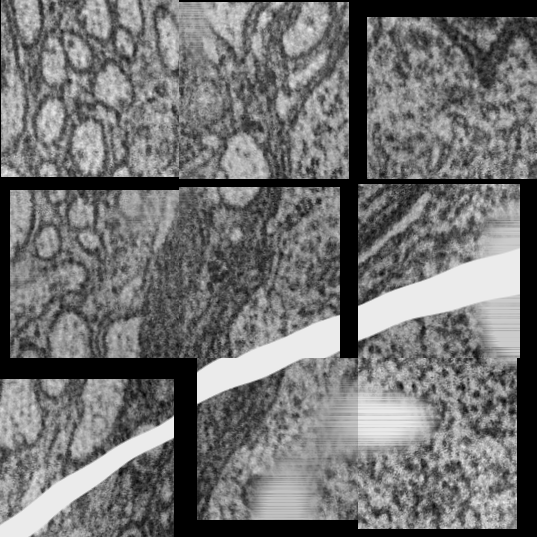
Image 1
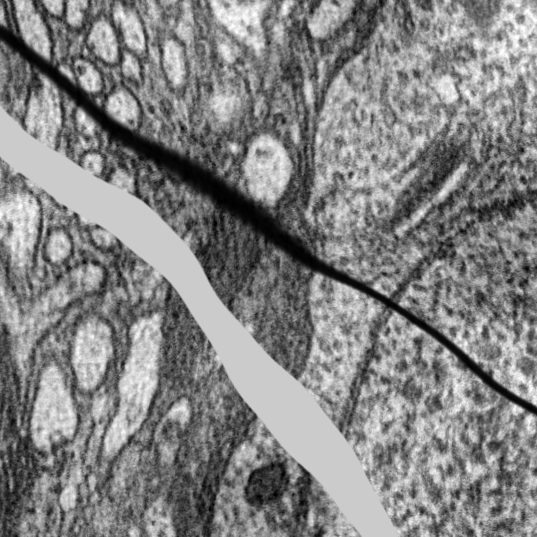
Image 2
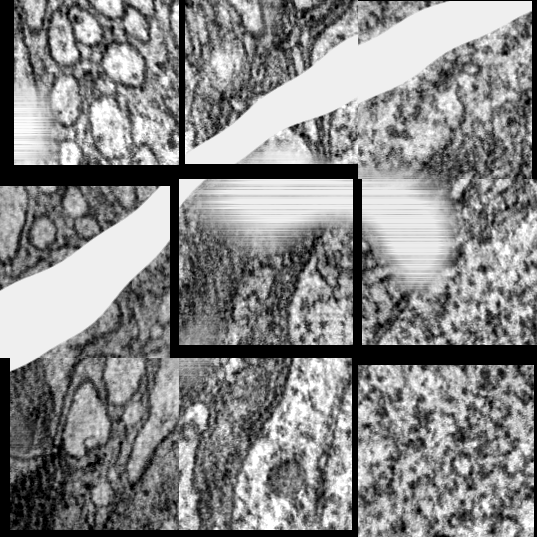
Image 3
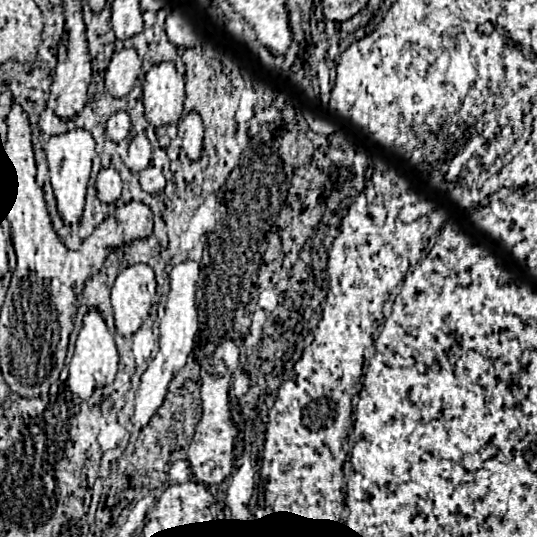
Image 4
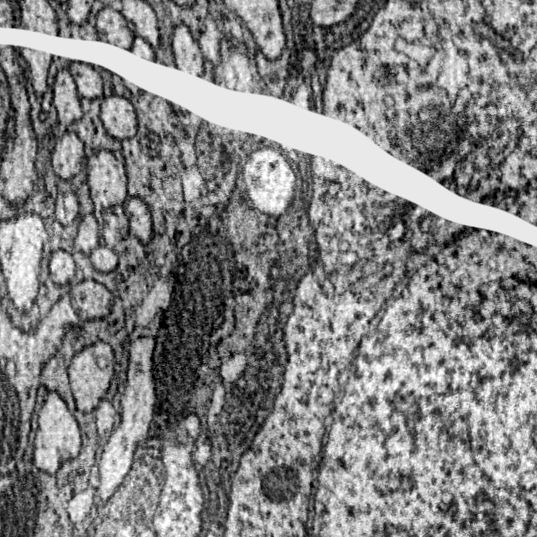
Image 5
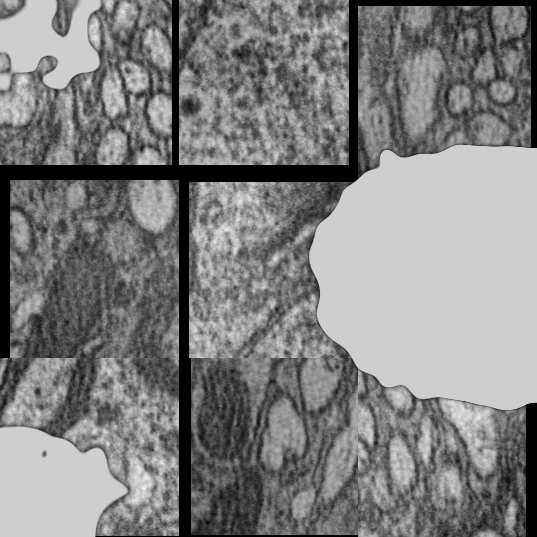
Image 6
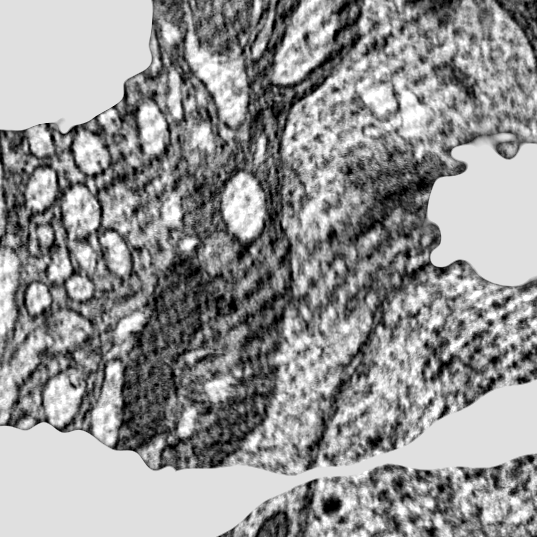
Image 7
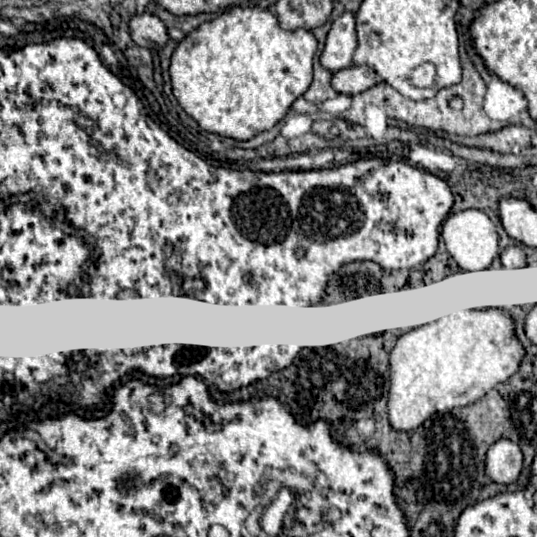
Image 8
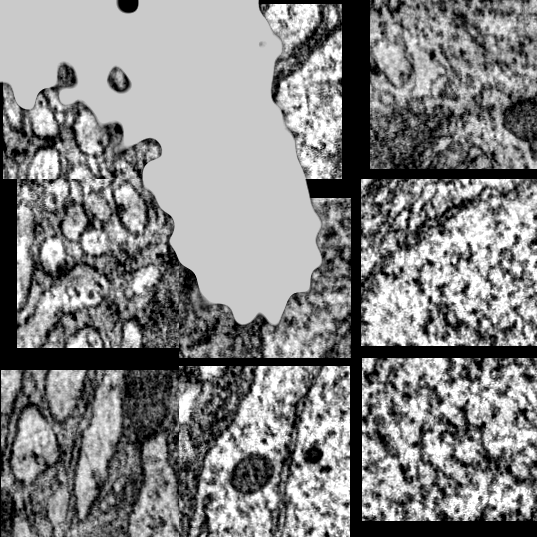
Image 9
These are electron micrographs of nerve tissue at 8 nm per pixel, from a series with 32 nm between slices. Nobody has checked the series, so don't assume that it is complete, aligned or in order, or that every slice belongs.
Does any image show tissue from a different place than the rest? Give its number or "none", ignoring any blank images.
8

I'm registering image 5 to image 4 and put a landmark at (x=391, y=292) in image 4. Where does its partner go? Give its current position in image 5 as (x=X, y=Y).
(x=347, y=362)

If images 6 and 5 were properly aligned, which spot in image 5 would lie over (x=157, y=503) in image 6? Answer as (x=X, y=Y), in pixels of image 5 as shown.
(x=472, y=87)

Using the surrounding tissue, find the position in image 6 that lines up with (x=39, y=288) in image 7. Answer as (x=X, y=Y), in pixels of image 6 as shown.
(x=462, y=90)

